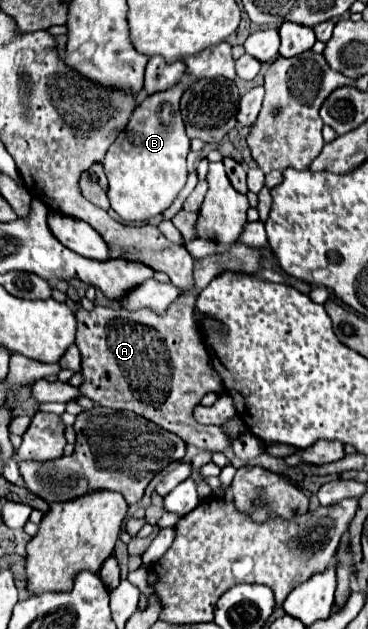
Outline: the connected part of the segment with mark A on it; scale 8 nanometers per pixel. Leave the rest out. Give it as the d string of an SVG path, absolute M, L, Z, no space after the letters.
M233 245L225 253L209 255L205 259L199 259L193 267L193 279L195 285L191 291L179 295L163 315L157 315L153 309L139 309L139 311L127 311L123 307L111 309L111 307L95 307L91 313L85 309L77 311L77 339L75 345L81 351L83 363L81 363L81 373L85 377L85 383L79 387L83 389L83 395L89 397L91 401L119 409L119 411L133 411L155 425L163 429L171 429L171 433L177 433L183 437L189 445L195 445L199 449L209 449L209 451L223 451L231 439L221 431L221 427L216 425L201 425L193 419L193 407L199 403L199 399L209 392L224 392L221 378L215 369L211 369L207 349L199 337L199 327L197 321L193 319L193 307L197 293L213 281L219 271L245 271L245 273L257 273L263 269L261 263L263 255L257 247L247 247L247 245Z

